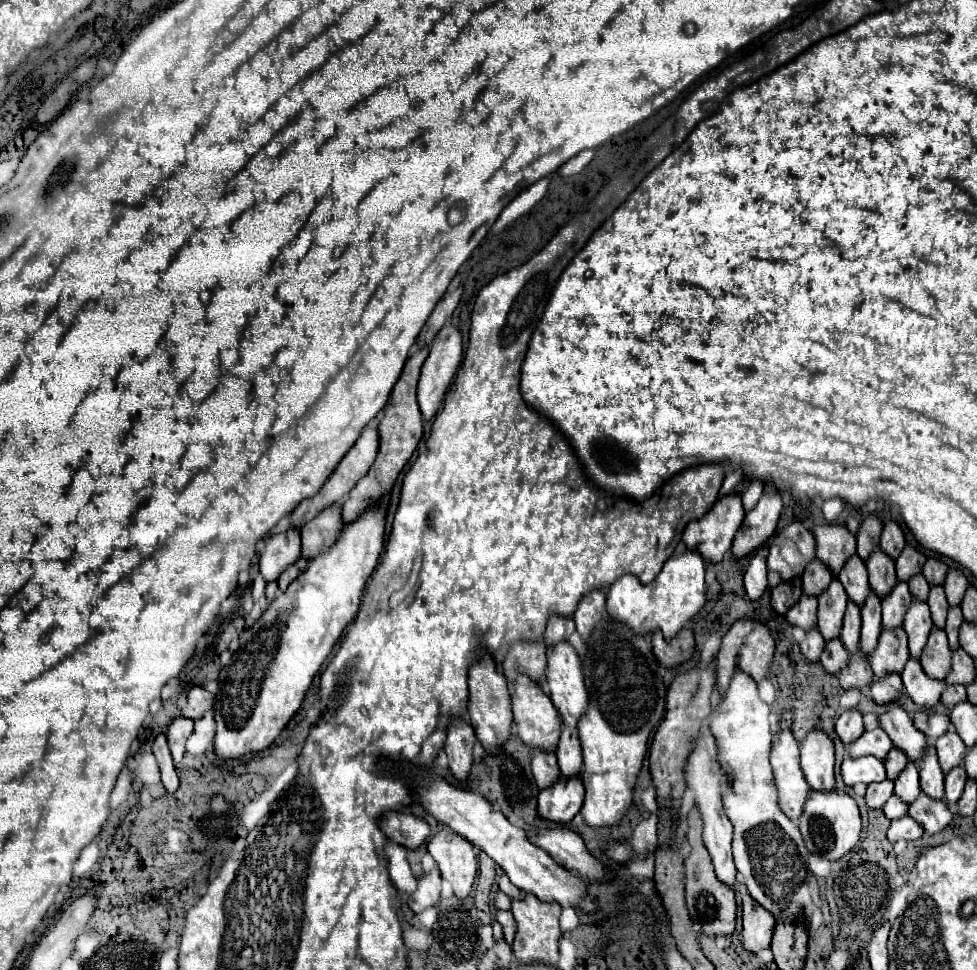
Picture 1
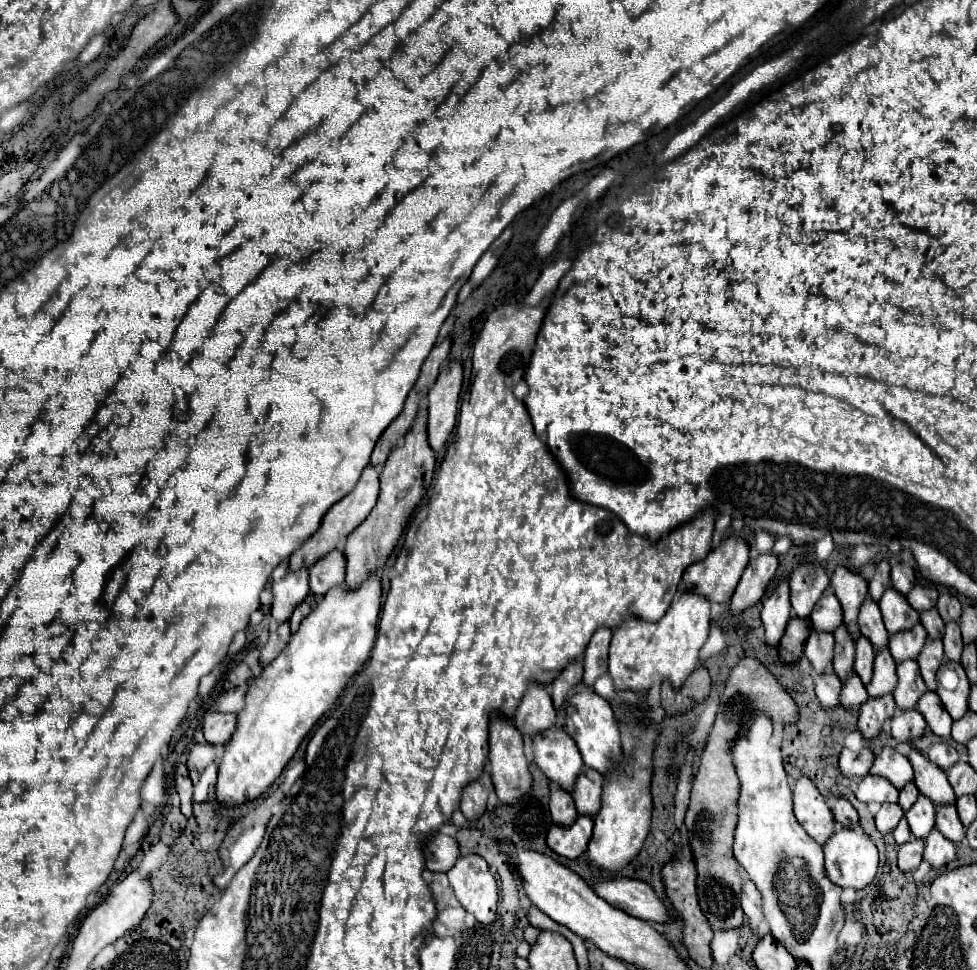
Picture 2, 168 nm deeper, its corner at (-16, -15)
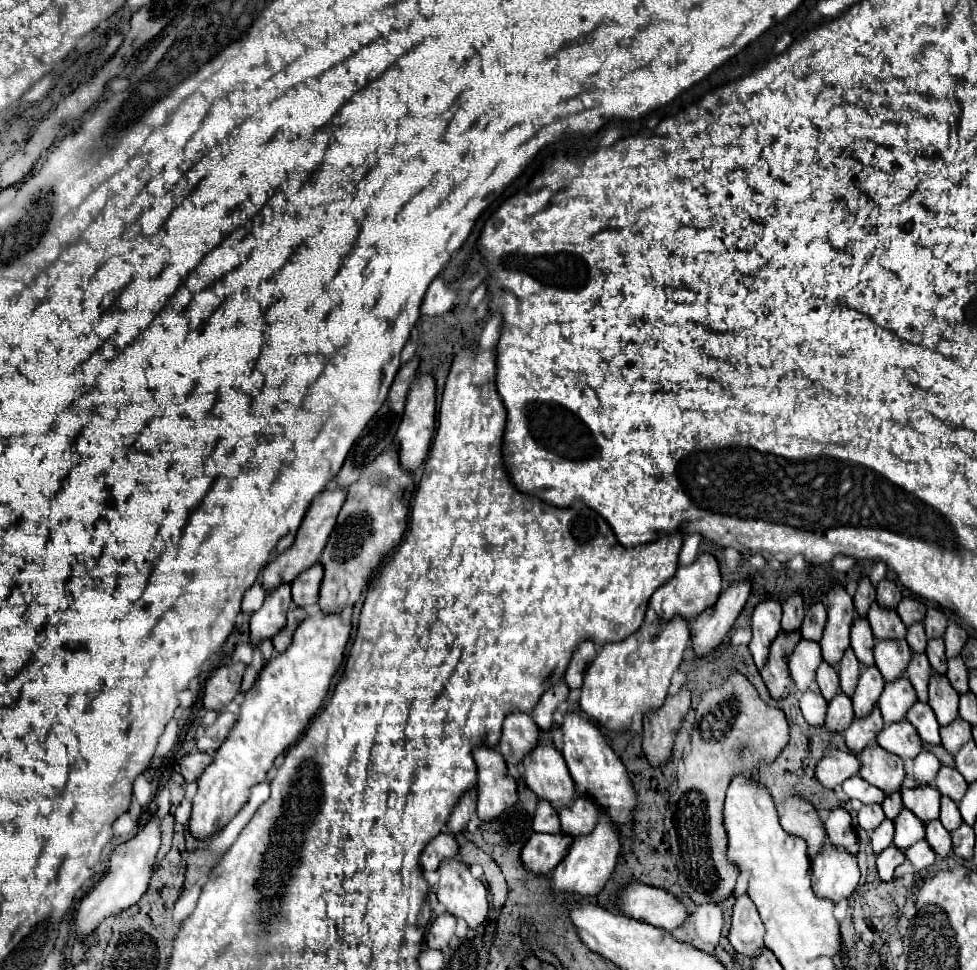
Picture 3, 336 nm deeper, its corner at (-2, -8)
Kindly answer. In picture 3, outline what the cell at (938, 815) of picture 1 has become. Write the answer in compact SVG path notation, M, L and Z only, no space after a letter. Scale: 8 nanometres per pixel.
M920 840L918 844L910 846L906 852L904 852L906 860L900 868L896 868L894 872L894 878L902 878L904 874L916 874L920 872L922 868L928 868L934 864L936 856L934 856L934 850L926 844L926 840Z

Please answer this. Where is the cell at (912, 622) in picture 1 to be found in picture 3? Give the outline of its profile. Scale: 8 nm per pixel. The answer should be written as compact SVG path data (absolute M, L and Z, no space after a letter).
M914 654L910 660L910 666L906 670L908 680L912 682L918 700L920 702L928 702L928 680L932 676L932 668L930 662L926 660L926 654Z

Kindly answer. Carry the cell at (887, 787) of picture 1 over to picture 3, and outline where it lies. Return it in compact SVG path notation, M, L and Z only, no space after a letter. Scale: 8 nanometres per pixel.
M868 804L868 806L862 806L860 812L858 812L858 824L860 828L864 828L866 832L872 832L880 826L880 822L884 820L884 812L878 804Z

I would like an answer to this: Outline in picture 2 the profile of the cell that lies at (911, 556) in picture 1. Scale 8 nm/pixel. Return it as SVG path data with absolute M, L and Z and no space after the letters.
M916 583L912 587L912 591L906 595L908 603L916 609L916 611L926 611L928 607L934 607L936 605L936 599L938 599L938 591L934 585L920 585Z

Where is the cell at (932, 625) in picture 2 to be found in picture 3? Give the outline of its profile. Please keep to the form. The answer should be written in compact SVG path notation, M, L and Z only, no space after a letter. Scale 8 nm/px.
M922 622L918 624L912 624L908 628L908 634L906 634L906 642L910 646L912 652L920 654L920 652L926 652L926 644L928 644L928 638L926 638L926 632L924 632L924 626Z

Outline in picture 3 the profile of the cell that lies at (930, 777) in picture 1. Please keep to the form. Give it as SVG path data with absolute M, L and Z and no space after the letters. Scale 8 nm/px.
M934 820L934 824L928 824L928 826L926 826L926 842L928 842L930 848L932 848L938 856L942 856L942 858L950 856L950 852L952 852L950 832L946 832L946 828L942 828L940 820Z

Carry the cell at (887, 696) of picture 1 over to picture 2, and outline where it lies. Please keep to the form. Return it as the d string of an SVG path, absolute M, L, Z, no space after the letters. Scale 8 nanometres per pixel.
M898 709L892 717L892 737L902 743L912 743L926 729L926 721L918 709Z

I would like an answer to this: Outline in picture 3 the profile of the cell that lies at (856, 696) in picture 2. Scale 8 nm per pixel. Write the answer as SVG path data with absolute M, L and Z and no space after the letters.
M838 692L838 696L834 696L834 700L828 704L828 714L826 714L826 728L828 732L836 734L836 732L844 732L854 720L854 712L852 712L852 700L848 696L844 696L842 692Z

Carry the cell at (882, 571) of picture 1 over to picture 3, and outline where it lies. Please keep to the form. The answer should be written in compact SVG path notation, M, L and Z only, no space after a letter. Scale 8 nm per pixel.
M874 602L868 612L868 624L878 640L900 640L906 636L906 626L902 624L896 610L884 610Z

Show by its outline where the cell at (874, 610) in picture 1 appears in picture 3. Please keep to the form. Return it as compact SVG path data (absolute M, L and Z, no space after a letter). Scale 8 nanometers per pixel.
M876 666L864 668L860 674L858 688L852 696L854 716L866 716L870 712L870 708L874 708L874 704L878 704L882 690L884 690L884 680L882 680L882 674L878 672L878 668Z

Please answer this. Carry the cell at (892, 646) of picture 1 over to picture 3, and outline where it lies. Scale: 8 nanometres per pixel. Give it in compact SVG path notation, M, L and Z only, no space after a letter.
M902 678L896 682L890 682L884 686L884 692L880 696L878 708L882 712L882 718L886 724L894 724L900 720L906 720L908 710L914 706L918 698L914 696L914 688L910 680Z

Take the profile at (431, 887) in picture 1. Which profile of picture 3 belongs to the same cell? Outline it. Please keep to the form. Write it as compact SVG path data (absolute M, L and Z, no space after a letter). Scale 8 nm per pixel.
M450 914L438 916L432 922L432 926L428 930L428 936L426 936L428 948L432 948L432 950L444 950L450 944L450 940L454 936L454 930L456 930L456 918L454 916L450 916Z

